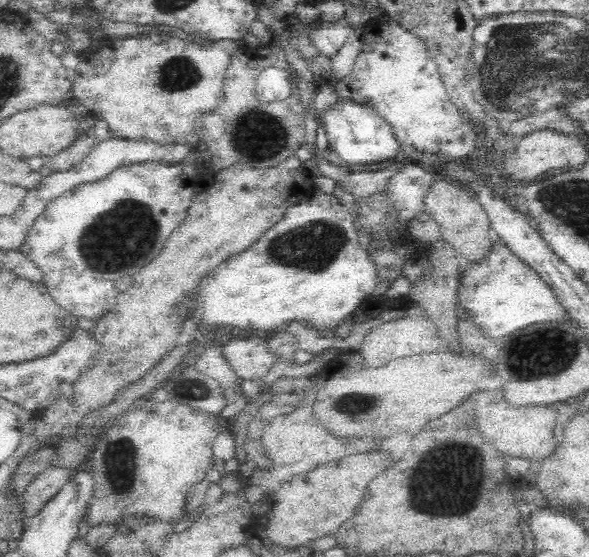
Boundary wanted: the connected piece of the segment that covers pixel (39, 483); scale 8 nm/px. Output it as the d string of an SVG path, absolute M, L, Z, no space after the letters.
M45 468L25 491L24 516L29 521L41 514L45 505L59 495L75 477L76 472L62 468Z

